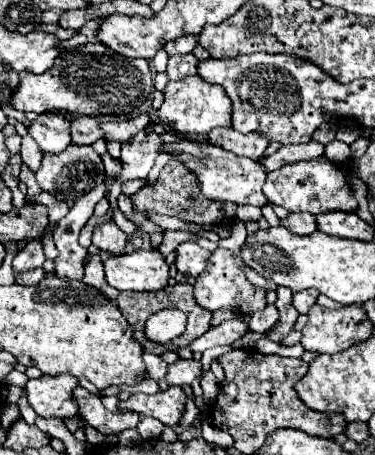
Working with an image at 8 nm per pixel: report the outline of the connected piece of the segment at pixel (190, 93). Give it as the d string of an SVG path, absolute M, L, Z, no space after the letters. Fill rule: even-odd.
M186 76L182 80L170 80L164 88L164 102L158 110L160 120L170 126L174 132L184 136L200 136L208 134L216 126L230 126L230 110L232 102L226 90L218 84L210 84L196 76Z

